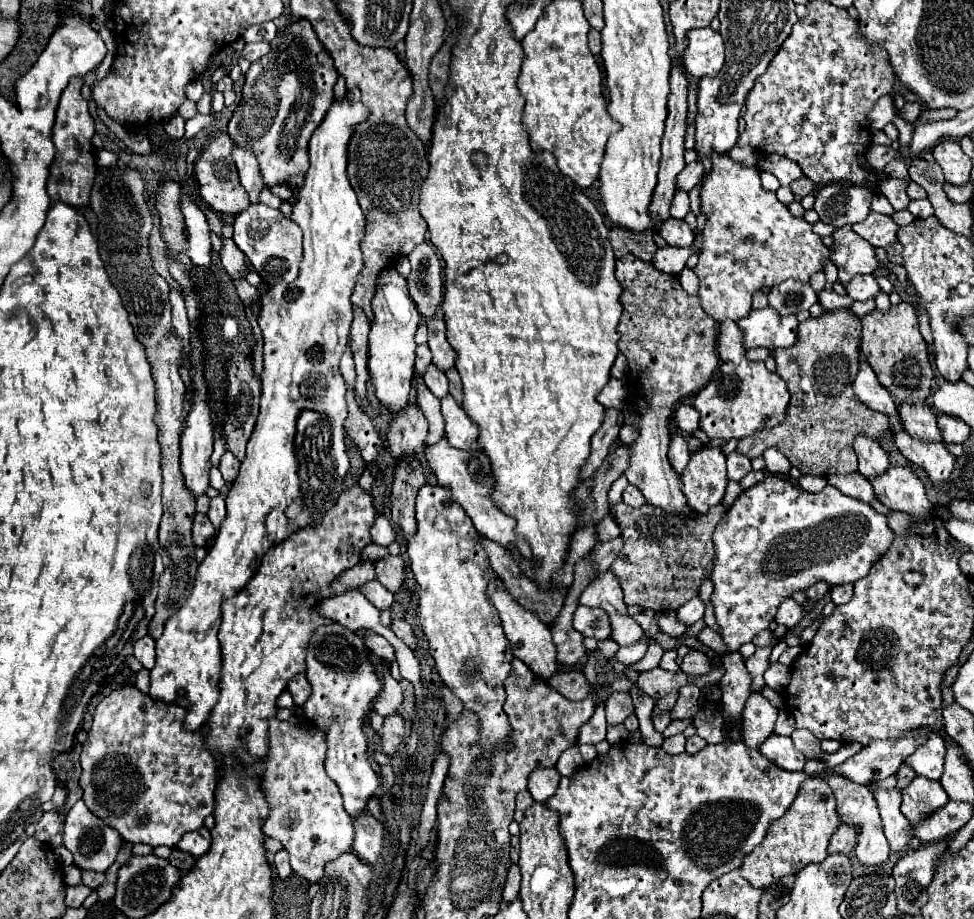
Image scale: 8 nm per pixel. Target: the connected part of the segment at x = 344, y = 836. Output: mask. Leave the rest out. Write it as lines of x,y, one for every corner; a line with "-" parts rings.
278,718
268,720
270,724
270,754
268,754
268,766
262,782
262,790
268,794
270,804
270,816
264,820
264,834
270,838
276,838
284,844
284,848
290,852
290,864
292,870
306,878
308,882
320,882
324,876
324,866
332,860
336,860
342,854
352,852
354,842
354,826
352,818
342,806
342,796
334,780
324,770
324,758
326,758
326,742
320,730
314,728
314,724
302,724
294,726
288,722
280,722

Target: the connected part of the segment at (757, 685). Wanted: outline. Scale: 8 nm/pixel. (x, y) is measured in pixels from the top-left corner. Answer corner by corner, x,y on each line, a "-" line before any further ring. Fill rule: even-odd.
768,646
768,648
756,648
756,652
754,652
750,658
746,658
746,668
748,668
748,672
750,672
752,678
754,678
752,692
760,692
760,690
764,688
764,678
762,678
762,674
764,674
766,668
770,666
770,662
768,662
770,652
772,652
770,646

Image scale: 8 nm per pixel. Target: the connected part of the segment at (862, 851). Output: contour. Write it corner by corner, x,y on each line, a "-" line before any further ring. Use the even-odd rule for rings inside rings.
808,760
806,766
804,766
804,772
806,774
816,774
816,776
822,776
828,780
834,796
836,796
836,812
840,816
840,820
844,824
854,824
858,828
858,844
856,844
856,858
862,862
862,864
870,864
870,866
880,866
882,862
888,860
888,854
890,854
890,846
888,846
888,840
884,836
884,830
882,830
882,820
880,820
880,814
878,814
878,808
876,808
876,800
870,792
868,786
864,784
856,784
852,780
848,780
846,776
842,774
836,774
832,772
830,768
824,766
822,760

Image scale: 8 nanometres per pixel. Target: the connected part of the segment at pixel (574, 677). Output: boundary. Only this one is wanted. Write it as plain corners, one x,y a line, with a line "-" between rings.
582,670
560,672
554,678
550,678
548,684
568,700
584,700
590,694
590,684
586,686
586,676
582,674

